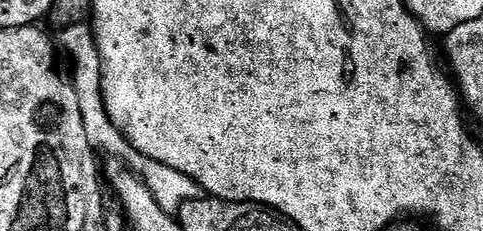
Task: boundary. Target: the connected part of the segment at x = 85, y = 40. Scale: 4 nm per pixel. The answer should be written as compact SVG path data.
M84 22L64 28L58 35L60 35L58 43L61 48L61 43L63 43L63 48L67 51L68 58L71 59L69 79L73 87L75 87L77 102L81 105L81 122L85 122L85 134L89 138L91 147L100 153L111 152L107 154L122 160L136 176L142 178L145 184L149 186L149 192L157 198L157 204L166 212L177 214L181 210L181 206L185 206L185 202L204 199L206 197L204 188L197 182L193 182L193 178L181 174L181 170L173 170L173 166L165 166L165 162L157 162L153 158L138 152L127 141L125 134L111 121L103 101L101 58L97 50L94 27L90 23Z

